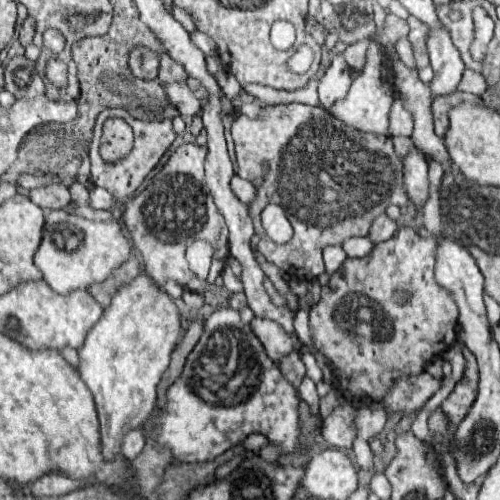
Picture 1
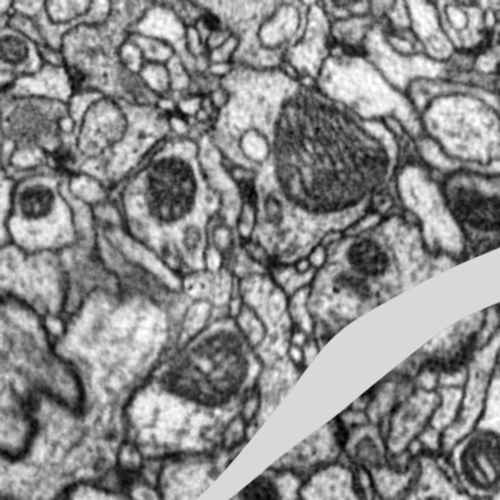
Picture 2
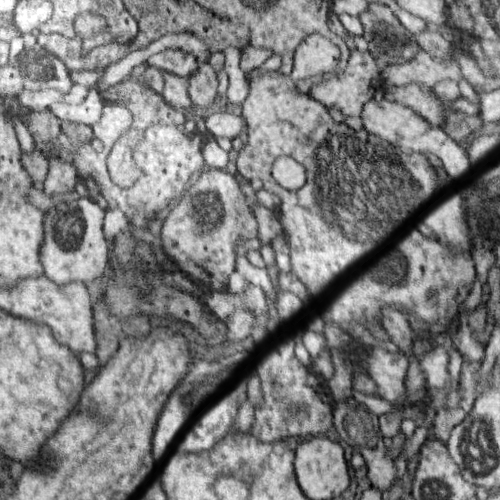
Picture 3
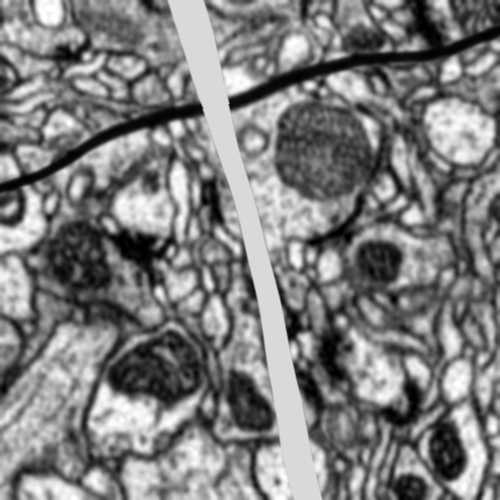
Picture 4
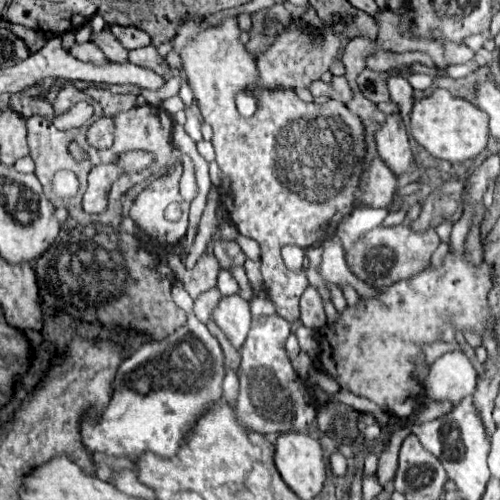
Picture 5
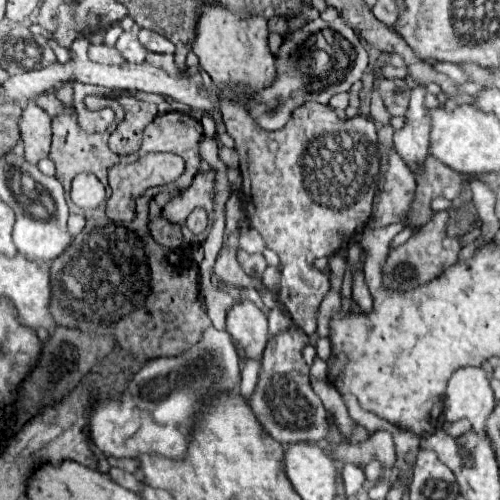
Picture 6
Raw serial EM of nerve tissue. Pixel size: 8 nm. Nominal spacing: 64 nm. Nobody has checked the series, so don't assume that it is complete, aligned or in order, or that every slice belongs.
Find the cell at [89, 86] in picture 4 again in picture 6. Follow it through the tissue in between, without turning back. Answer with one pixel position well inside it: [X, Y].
[103, 54]

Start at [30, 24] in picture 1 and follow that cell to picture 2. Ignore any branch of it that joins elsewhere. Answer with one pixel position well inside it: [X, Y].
[19, 23]

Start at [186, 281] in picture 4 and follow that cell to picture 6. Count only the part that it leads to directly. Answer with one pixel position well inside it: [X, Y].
[227, 268]

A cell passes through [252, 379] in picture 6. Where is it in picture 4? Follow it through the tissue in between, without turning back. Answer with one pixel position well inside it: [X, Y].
[207, 408]

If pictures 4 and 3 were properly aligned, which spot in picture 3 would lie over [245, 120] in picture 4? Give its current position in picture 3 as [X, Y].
[281, 154]

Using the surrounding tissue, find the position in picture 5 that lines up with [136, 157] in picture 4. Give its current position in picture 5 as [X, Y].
[150, 161]

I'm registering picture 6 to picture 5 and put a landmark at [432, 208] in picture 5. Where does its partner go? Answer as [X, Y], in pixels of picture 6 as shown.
[454, 222]

